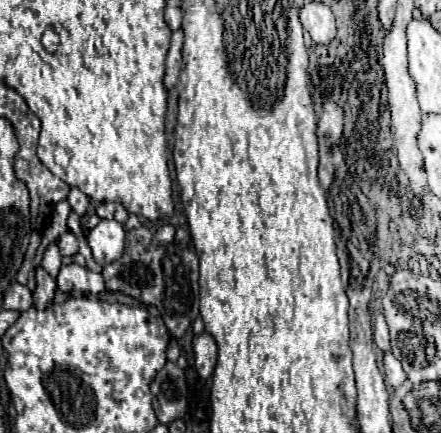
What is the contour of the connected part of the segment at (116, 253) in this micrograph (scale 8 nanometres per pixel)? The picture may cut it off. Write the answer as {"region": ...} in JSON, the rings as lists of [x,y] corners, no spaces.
{"region":[[[101,220],[93,230],[89,230],[87,242],[95,262],[107,266],[119,260],[125,250],[125,228],[115,220]]]}

